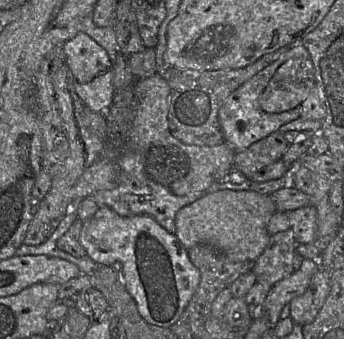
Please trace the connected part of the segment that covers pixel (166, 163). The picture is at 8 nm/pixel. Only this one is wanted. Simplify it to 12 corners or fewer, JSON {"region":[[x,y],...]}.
{"region":[[174,146],[152,147],[147,176],[165,187],[189,171],[188,156]]}

